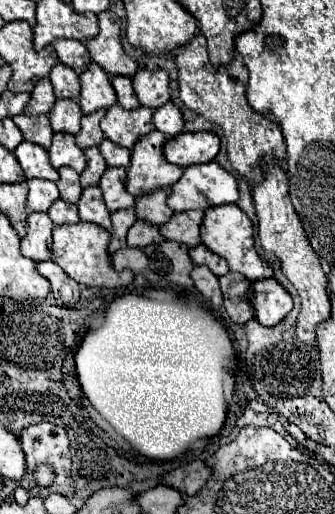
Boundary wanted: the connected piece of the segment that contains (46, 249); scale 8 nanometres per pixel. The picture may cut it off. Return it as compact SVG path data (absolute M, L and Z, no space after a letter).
M30 213L28 215L28 233L20 241L20 251L34 261L50 259L50 235L54 223L46 213Z

